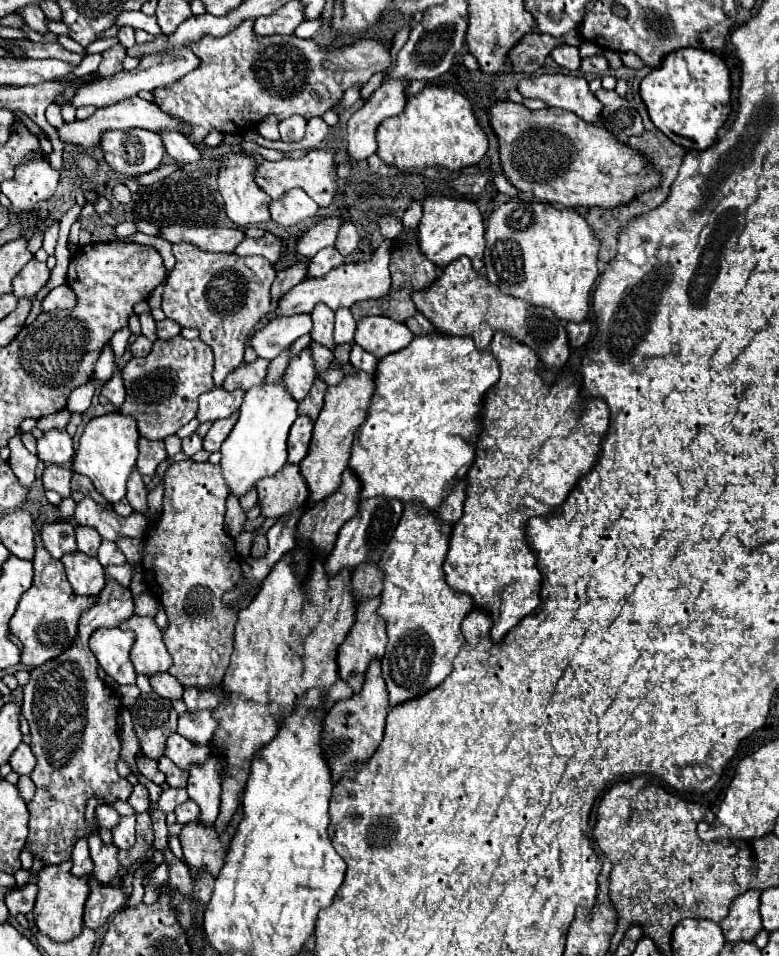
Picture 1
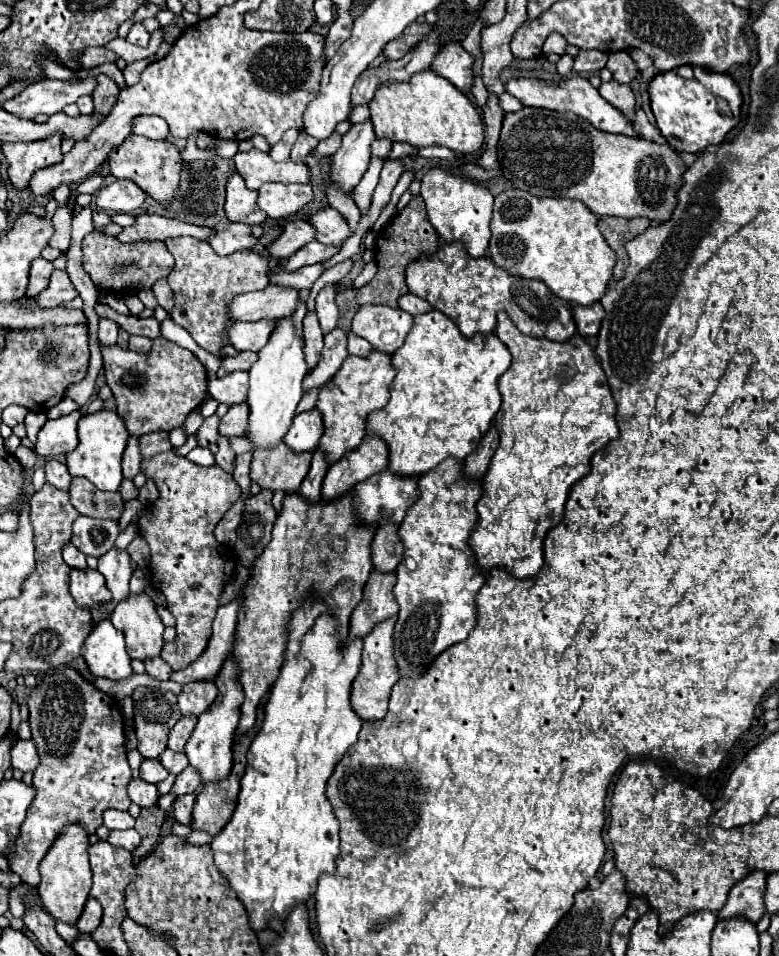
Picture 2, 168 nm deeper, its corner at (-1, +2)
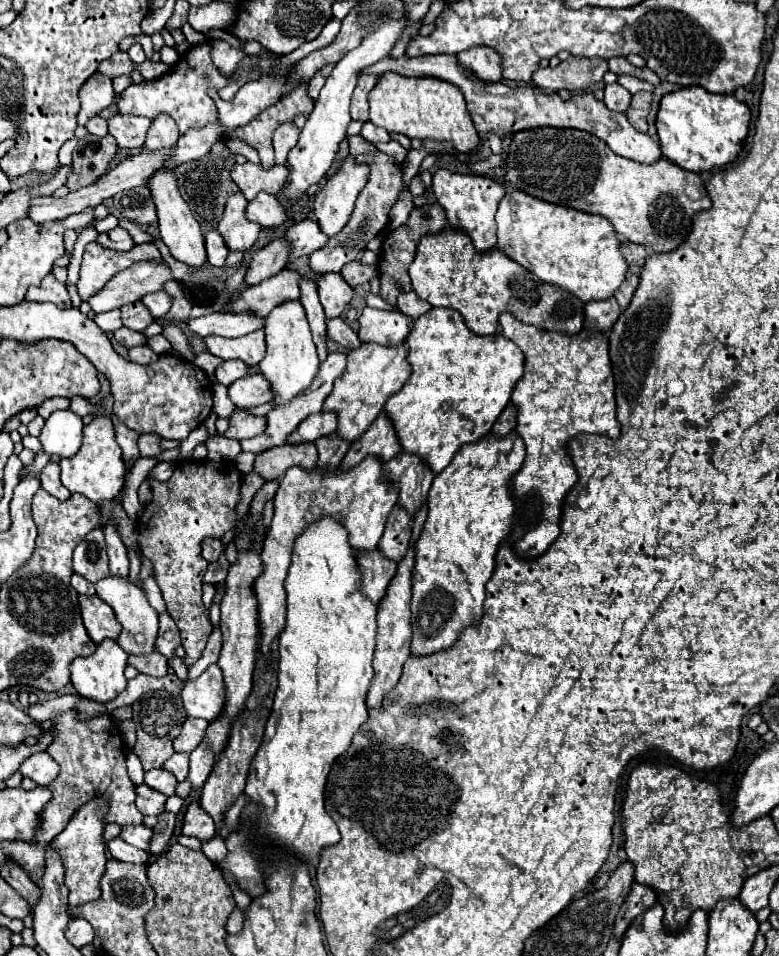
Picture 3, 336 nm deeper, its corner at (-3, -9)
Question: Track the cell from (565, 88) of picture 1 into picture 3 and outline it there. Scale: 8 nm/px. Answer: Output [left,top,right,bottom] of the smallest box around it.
[362,55,664,165]

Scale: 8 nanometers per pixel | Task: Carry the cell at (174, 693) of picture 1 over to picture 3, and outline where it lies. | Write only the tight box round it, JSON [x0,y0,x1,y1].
[128,651,168,677]

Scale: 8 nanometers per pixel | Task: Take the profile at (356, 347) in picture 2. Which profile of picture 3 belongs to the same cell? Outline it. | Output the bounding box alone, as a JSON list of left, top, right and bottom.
[326,319,360,349]

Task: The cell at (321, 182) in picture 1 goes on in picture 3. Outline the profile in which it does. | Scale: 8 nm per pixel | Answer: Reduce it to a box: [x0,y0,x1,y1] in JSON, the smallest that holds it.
[230,163,288,201]

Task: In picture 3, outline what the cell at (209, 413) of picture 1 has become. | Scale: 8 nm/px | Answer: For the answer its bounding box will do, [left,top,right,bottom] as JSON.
[228,375,274,409]

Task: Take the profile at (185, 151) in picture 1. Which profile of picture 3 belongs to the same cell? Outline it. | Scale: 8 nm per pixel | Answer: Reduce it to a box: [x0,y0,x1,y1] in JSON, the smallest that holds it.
[108,115,150,149]

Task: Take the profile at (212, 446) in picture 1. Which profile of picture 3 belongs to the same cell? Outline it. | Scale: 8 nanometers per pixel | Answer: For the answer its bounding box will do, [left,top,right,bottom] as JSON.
[224,407,266,441]

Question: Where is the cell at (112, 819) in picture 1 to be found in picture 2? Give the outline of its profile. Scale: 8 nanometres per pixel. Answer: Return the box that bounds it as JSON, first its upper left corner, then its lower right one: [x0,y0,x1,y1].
[104,810,134,830]

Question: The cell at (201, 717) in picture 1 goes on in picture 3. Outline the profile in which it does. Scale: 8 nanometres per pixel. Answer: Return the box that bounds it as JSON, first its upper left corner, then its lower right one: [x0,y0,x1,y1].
[180,663,224,723]

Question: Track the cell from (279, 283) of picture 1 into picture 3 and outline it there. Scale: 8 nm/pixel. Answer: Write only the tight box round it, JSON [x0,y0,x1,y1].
[310,151,406,273]

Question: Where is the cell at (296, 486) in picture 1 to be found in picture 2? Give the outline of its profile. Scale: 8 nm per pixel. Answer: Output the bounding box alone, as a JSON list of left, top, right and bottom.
[250,444,312,492]

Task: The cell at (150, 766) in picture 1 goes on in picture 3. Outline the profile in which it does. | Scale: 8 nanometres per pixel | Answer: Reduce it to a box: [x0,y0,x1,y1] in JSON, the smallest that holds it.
[144,769,178,797]

